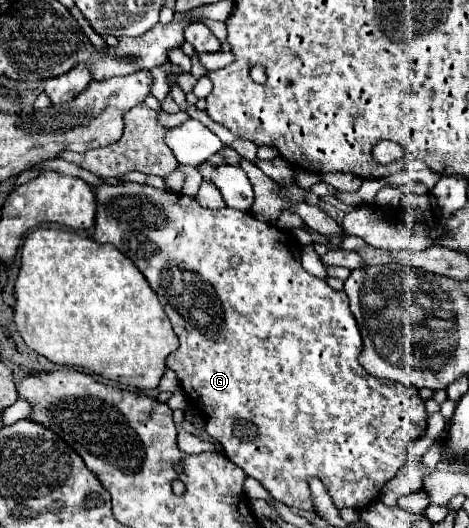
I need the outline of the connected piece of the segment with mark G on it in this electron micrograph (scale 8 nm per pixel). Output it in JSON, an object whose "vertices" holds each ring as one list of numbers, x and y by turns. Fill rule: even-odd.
{"vertices":[[126,182,118,186,98,186,96,190,98,190,96,194,98,210,110,210,110,212,114,210,114,224,96,224,94,240,100,244,110,242,122,254,126,254,144,274,150,288,160,296,158,300,164,312,168,314,176,336,180,338,180,346,166,358,166,366,176,372,192,404,198,404,202,408,198,412,206,420,206,432,220,442,226,458,234,462,236,466,240,466,248,476,256,478,278,502,284,502,286,506,312,510,308,478,320,478,338,508,360,508,360,506,368,506,376,502,382,496,382,488,392,478,396,478,396,474,406,466,408,446,426,432,428,414,424,408,424,400,420,398,416,388,406,388,404,384,398,384,398,382,374,378,358,364,358,356,362,354,364,344,362,344,358,324,354,316,350,314,348,298,344,290,332,290,324,280,306,272,300,264,298,240,272,224,260,222,250,212,240,212,228,206,220,210,208,210,208,208,202,208,190,196,162,192,152,186,144,186,136,182]]}

